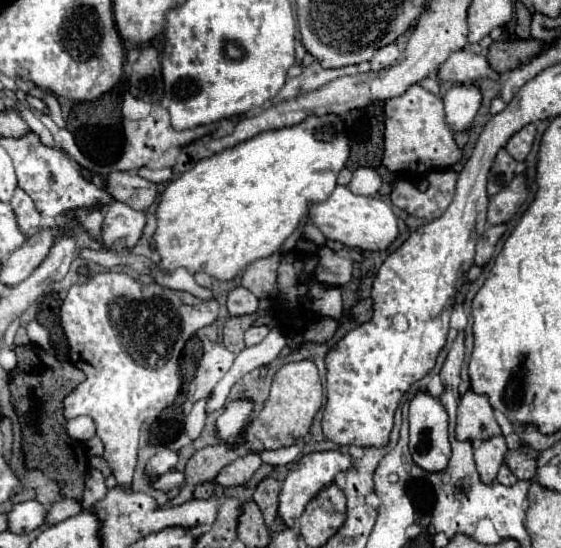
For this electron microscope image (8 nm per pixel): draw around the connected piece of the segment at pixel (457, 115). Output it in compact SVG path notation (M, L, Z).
M457 84L445 92L445 120L453 132L467 130L481 106L481 88L475 84Z

